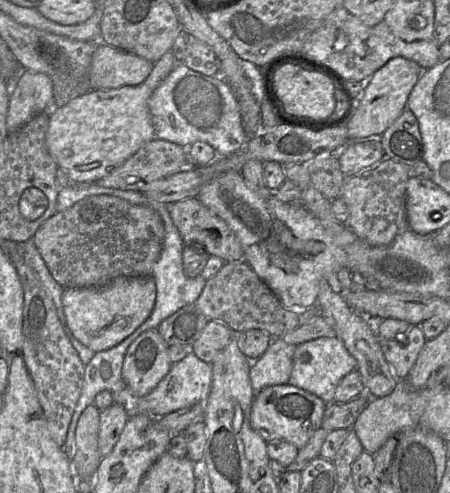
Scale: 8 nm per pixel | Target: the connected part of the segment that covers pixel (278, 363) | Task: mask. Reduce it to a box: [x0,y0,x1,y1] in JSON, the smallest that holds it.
[249,336,357,404]

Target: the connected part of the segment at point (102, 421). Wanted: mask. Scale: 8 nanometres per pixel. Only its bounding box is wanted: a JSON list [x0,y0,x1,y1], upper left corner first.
[98,402,128,458]

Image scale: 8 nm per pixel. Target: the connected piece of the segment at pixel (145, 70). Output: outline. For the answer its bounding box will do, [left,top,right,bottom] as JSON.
[88,42,153,89]

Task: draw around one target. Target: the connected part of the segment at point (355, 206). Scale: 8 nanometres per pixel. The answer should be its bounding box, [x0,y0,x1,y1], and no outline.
[340,158,410,246]

